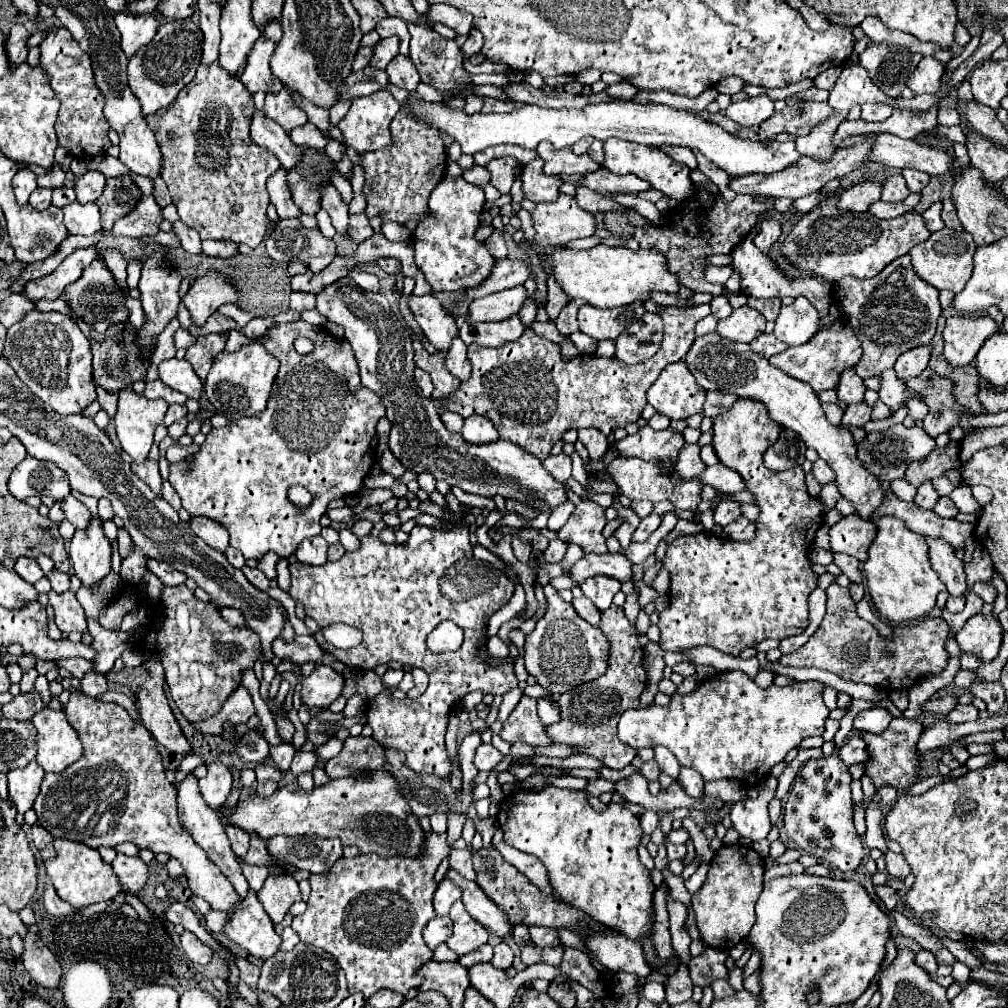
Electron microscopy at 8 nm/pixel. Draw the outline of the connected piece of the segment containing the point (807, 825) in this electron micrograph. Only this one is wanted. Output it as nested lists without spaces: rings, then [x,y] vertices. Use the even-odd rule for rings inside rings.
[[[837,754],[823,756],[819,760],[809,760],[795,776],[783,810],[783,824],[787,836],[803,852],[825,860],[825,864],[835,866],[841,872],[855,870],[867,854],[861,838],[853,828],[851,780],[853,778],[849,766]]]

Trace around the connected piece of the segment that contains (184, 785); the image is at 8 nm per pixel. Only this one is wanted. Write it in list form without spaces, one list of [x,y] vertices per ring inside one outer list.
[[[189,772],[185,776],[185,780],[177,786],[177,806],[179,806],[179,820],[183,824],[183,828],[187,828],[193,836],[195,842],[207,852],[207,856],[211,858],[213,864],[217,864],[221,868],[221,872],[231,880],[231,884],[235,886],[235,890],[239,892],[239,896],[247,896],[247,880],[241,874],[241,864],[237,860],[237,856],[233,854],[227,834],[225,834],[225,826],[221,824],[217,812],[213,812],[211,808],[207,808],[207,804],[203,802],[201,794],[199,794],[199,786],[197,786],[197,776],[193,772]]]

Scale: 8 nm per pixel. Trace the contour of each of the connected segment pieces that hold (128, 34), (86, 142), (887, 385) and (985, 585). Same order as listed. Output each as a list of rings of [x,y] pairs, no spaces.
[[[119,12],[115,16],[115,24],[121,32],[121,48],[127,58],[131,58],[131,54],[139,50],[141,46],[149,44],[149,40],[157,32],[155,26],[159,28],[157,20],[151,14],[139,16],[139,14],[129,14],[129,12]]]
[[[55,24],[47,28],[47,34],[43,42],[39,44],[39,50],[41,50],[39,68],[45,72],[51,88],[61,100],[61,110],[59,110],[59,118],[55,124],[59,146],[67,148],[69,154],[73,154],[79,160],[105,154],[111,148],[111,140],[107,136],[109,122],[103,116],[105,96],[99,92],[95,84],[91,58],[87,56],[87,52],[79,48],[79,42],[73,40],[67,28],[61,28]]]
[[[887,370],[881,374],[883,382],[881,382],[881,390],[879,390],[879,398],[881,402],[891,410],[891,414],[895,414],[899,408],[901,408],[901,402],[905,400],[903,398],[903,390],[905,390],[905,384],[899,384],[899,378],[895,376],[895,370]]]
[[[975,582],[973,584],[975,594],[979,594],[983,598],[983,602],[995,602],[995,588],[991,586],[991,582]]]

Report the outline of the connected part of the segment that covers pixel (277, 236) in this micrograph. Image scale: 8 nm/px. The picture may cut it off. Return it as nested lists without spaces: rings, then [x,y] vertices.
[[[297,218],[279,220],[273,234],[265,240],[267,254],[283,264],[303,262],[311,272],[321,272],[337,256],[337,246],[319,230],[305,228]]]

